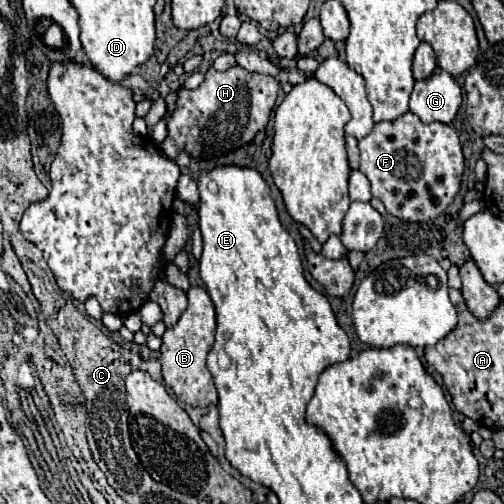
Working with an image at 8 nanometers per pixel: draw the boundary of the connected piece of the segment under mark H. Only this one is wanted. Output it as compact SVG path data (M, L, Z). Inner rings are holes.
M238 64L226 72L210 68L196 90L180 90L176 112L168 118L168 138L160 146L164 156L174 160L180 150L186 150L194 158L206 158L248 144L258 130L266 128L278 88L280 84L276 78L248 72Z

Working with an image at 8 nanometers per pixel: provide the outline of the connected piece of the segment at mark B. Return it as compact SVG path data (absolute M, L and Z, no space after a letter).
M190 288L188 290L188 308L176 322L176 326L168 328L162 336L162 348L160 348L160 362L162 362L162 374L164 382L174 390L174 394L190 406L208 406L218 404L218 392L212 382L212 376L206 368L206 356L212 348L216 332L216 310L214 304L204 288Z

